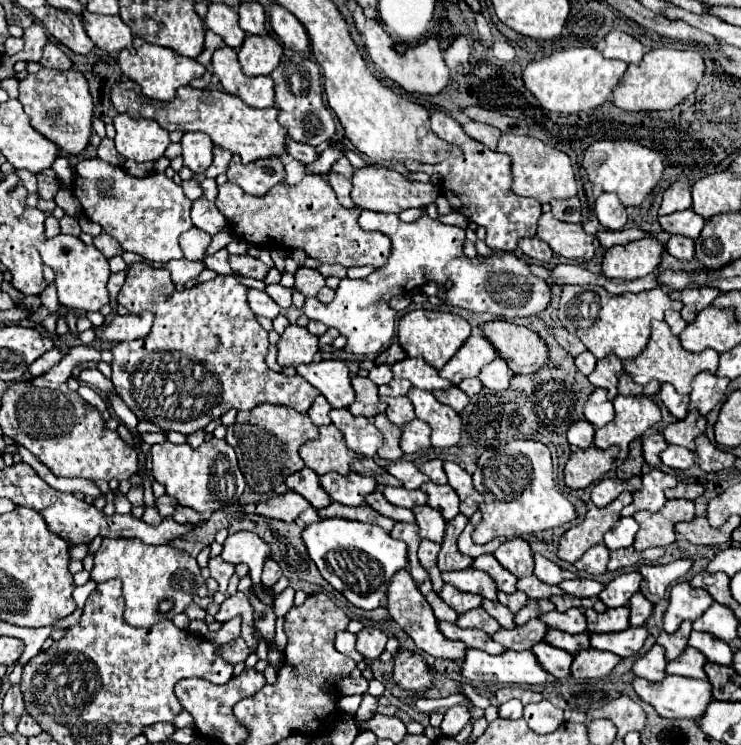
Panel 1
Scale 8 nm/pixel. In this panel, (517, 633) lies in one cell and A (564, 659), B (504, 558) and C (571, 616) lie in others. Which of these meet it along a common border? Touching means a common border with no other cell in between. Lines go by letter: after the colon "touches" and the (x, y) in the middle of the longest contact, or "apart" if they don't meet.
A: touches (536, 644)
B: apart
C: touches (542, 622)

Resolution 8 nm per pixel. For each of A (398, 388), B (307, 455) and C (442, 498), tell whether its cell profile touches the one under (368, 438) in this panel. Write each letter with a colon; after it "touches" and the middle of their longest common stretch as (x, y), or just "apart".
A: apart
B: touches (343, 437)
C: apart

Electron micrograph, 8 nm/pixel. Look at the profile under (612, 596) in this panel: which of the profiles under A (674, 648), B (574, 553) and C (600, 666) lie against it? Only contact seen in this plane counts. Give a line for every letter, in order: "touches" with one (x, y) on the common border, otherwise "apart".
A: apart
B: apart
C: apart

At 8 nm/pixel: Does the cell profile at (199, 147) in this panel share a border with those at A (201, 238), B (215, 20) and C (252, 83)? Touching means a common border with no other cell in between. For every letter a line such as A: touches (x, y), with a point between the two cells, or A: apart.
A: apart
B: apart
C: apart

